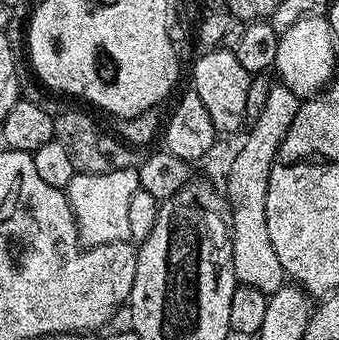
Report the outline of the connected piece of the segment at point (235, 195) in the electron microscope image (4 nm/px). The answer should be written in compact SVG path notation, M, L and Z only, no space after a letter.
M273 83L264 110L260 112L259 119L248 126L244 134L245 142L234 155L229 174L225 177L225 189L233 204L231 236L235 275L240 284L257 288L266 295L279 291L279 287L287 281L285 269L279 263L279 255L275 255L275 247L271 247L271 239L267 236L267 183L277 148L283 143L287 131L291 131L291 123L295 123L301 102L302 98L295 96L288 87L282 83Z

